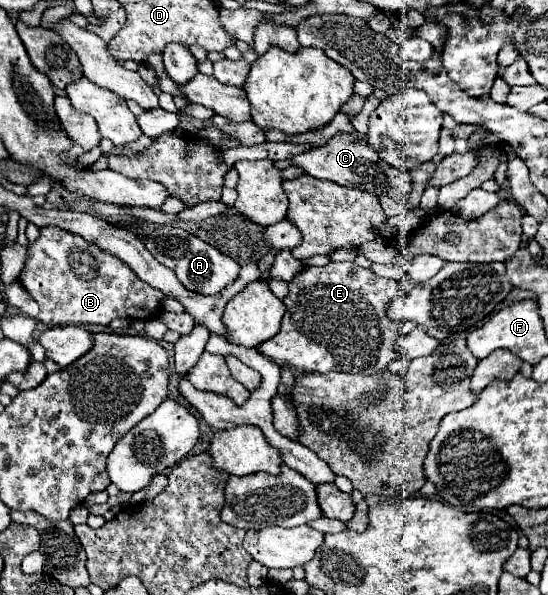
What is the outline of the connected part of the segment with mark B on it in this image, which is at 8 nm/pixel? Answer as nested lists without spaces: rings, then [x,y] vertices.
[[[42,227],[40,237],[28,249],[26,265],[18,279],[40,305],[38,321],[50,327],[58,325],[110,325],[112,319],[152,319],[162,311],[164,293],[138,281],[136,273],[118,257],[102,253],[86,239],[58,229]]]

